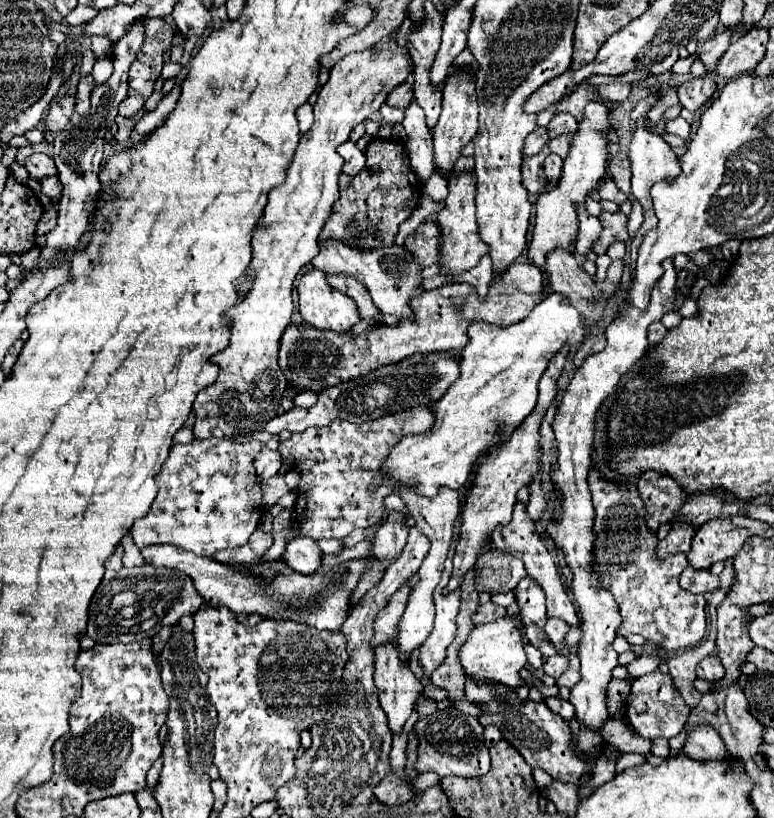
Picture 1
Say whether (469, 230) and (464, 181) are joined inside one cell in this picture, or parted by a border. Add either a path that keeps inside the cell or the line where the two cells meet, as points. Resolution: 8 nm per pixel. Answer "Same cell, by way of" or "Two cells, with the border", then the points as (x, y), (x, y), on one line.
Same cell, by way of (463, 216), (455, 208)

